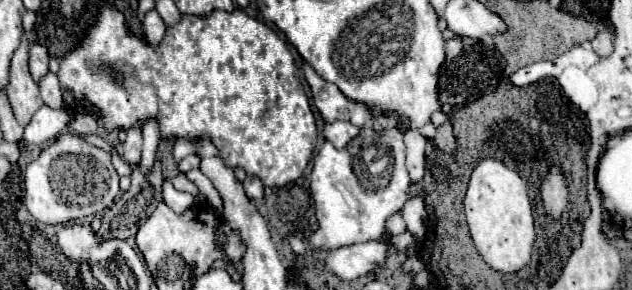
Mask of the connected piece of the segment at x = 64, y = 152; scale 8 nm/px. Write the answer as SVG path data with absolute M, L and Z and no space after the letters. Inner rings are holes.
M63 133L49 143L25 171L25 205L29 213L49 225L99 215L119 193L119 175L105 149L91 145L83 135ZM79 155L79 157L69 157Z

